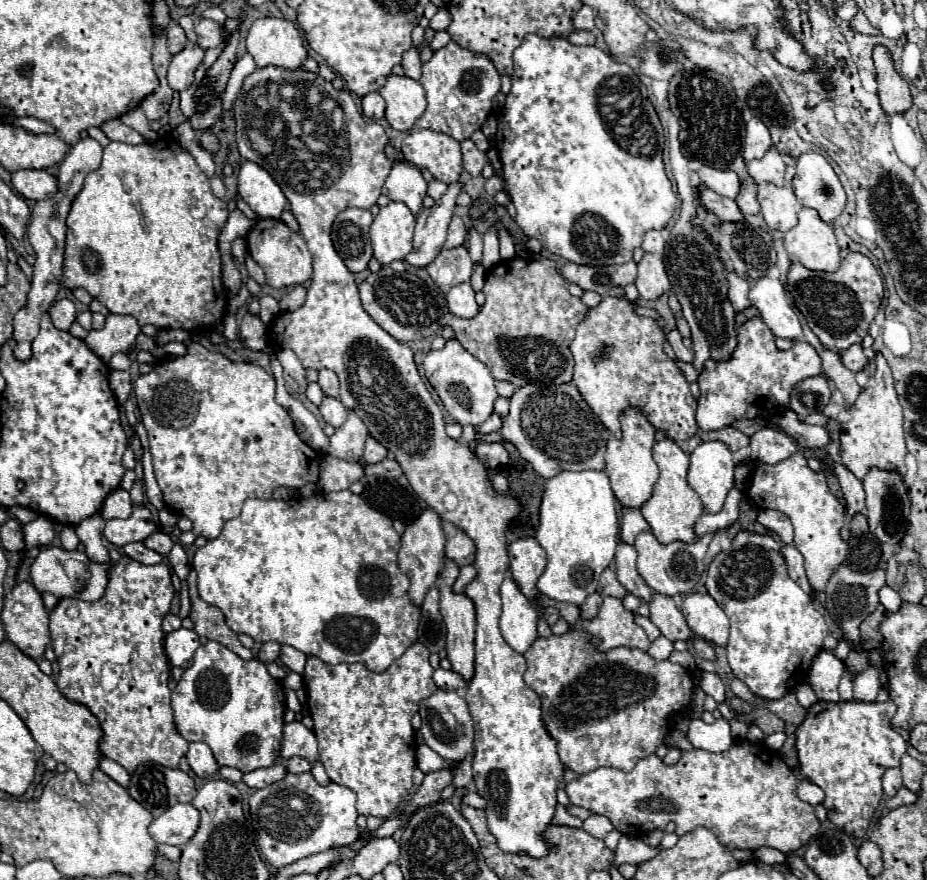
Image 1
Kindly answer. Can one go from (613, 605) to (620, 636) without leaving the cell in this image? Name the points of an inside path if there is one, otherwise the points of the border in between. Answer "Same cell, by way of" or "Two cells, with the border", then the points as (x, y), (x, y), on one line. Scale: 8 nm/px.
Same cell, by way of (614, 641)

